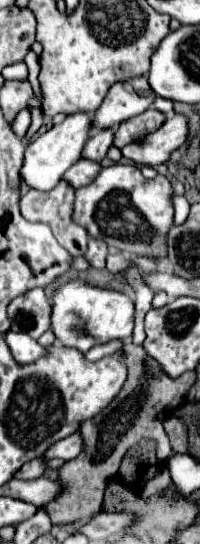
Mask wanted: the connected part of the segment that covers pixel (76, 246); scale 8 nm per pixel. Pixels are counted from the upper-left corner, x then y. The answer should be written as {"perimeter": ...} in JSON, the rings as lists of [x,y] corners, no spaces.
{"perimeter":[[[62,179],[50,193],[38,193],[36,189],[30,189],[20,201],[20,211],[22,217],[32,223],[50,225],[52,235],[58,239],[58,243],[70,255],[80,257],[86,251],[88,233],[84,227],[72,221],[72,201],[74,189],[70,189]]]}

